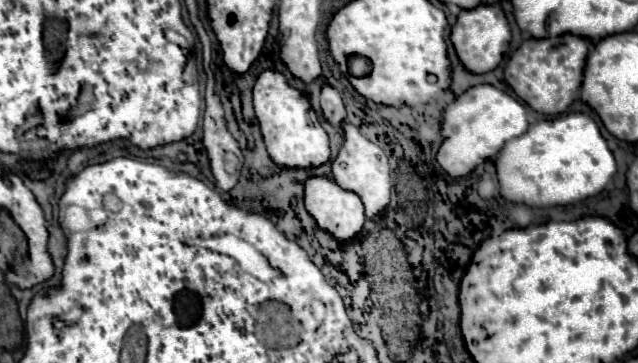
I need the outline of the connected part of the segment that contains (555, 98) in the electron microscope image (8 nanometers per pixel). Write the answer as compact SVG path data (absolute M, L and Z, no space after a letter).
M565 34L557 38L543 38L543 40L525 40L521 48L509 58L505 66L505 82L513 88L513 92L527 102L539 114L563 114L569 104L575 100L583 68L587 60L587 44L583 38Z

